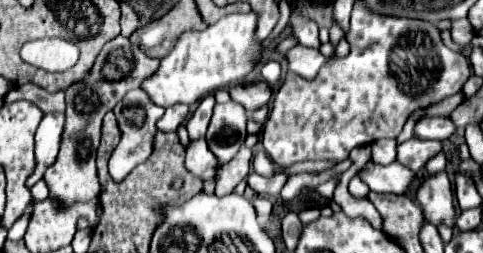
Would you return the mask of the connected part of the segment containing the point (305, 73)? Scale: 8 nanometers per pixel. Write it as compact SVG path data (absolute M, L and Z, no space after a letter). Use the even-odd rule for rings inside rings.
M296 46L292 48L288 54L286 54L286 60L288 63L288 68L292 72L296 72L298 76L302 78L316 78L318 70L326 64L328 58L324 58L318 50L314 48L304 48L304 46Z

